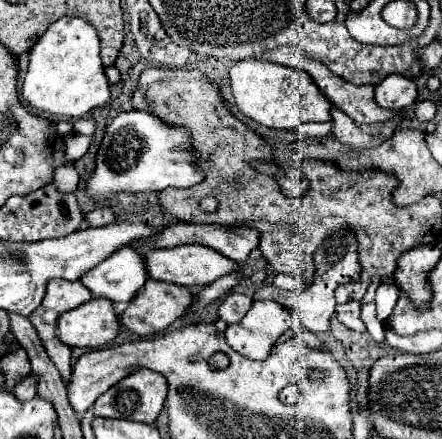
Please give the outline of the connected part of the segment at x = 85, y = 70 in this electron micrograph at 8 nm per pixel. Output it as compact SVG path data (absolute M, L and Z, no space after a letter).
M61 17L49 25L31 49L23 97L29 107L67 119L81 119L91 109L103 107L109 101L109 81L99 57L99 37L87 21Z

